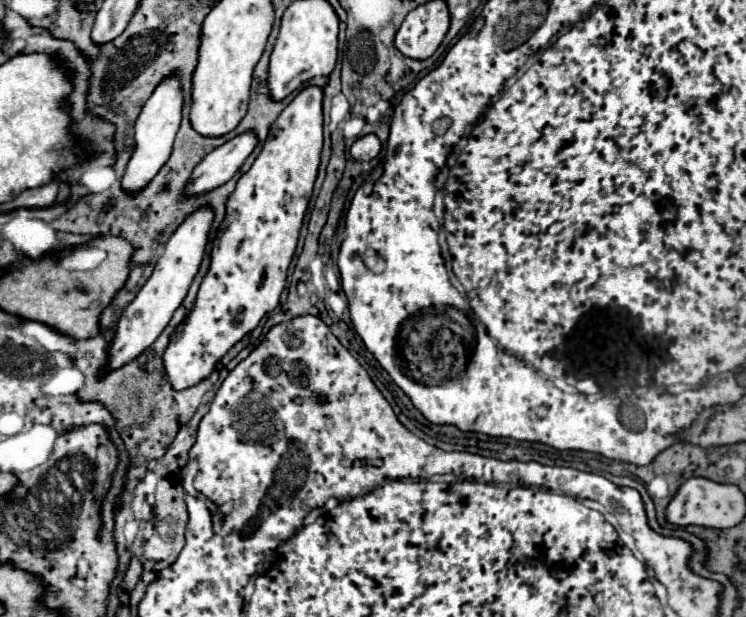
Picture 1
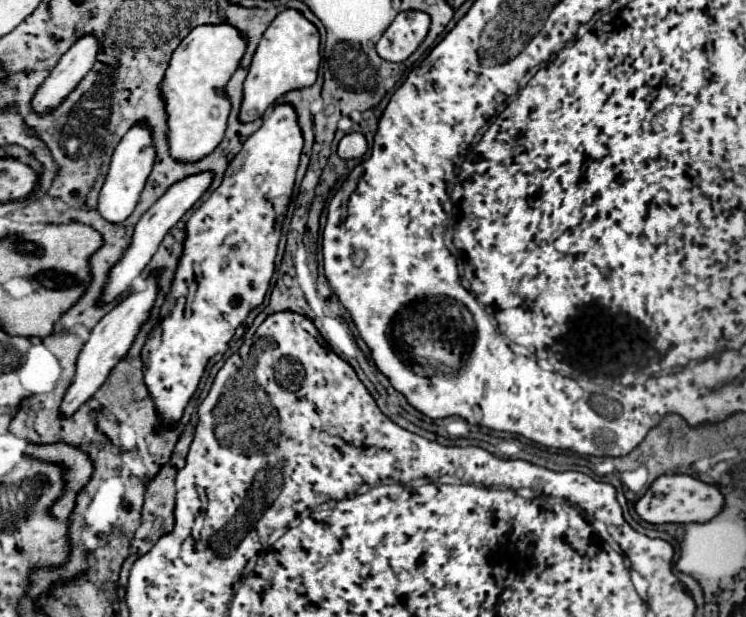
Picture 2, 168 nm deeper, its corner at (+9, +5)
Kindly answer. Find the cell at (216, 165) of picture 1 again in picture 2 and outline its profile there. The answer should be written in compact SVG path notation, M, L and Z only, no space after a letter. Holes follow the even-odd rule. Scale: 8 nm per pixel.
M202 170L202 172L196 172L196 174L190 174L190 176L184 176L182 180L178 180L176 184L172 184L172 188L168 188L168 192L164 192L164 196L160 200L156 200L156 204L140 218L140 222L136 224L136 230L134 230L134 238L132 238L132 244L130 248L126 250L126 254L122 256L122 260L110 270L110 278L106 282L106 288L104 288L104 296L102 300L104 302L110 302L114 300L116 296L120 296L122 292L126 292L132 284L132 280L142 272L142 268L150 262L152 254L156 252L158 244L162 242L162 238L166 236L166 232L198 202L198 198L210 188L214 180L214 172L212 170Z

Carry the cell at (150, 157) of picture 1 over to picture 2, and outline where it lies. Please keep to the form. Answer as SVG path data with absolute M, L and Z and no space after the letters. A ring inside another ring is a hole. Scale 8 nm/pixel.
M136 124L136 128L130 128L120 144L116 146L110 162L110 170L106 176L106 182L100 190L100 202L98 212L108 222L124 222L136 208L140 192L144 190L146 178L152 172L152 164L156 162L156 148L152 148L152 132L148 132L148 124Z

